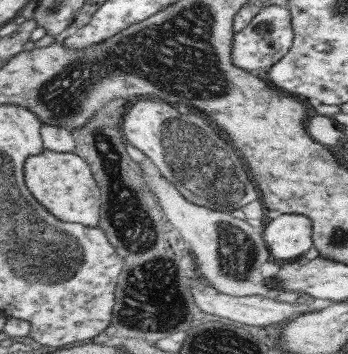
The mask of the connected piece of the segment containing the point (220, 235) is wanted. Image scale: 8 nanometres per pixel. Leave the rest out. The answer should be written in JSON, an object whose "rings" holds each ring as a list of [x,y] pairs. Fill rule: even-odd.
{"rings":[[[146,173],[145,179],[149,185],[152,185],[154,193],[159,197],[162,203],[165,203],[166,213],[171,221],[178,223],[180,229],[184,231],[184,239],[188,241],[188,246],[196,258],[198,269],[206,275],[210,285],[220,293],[233,296],[245,295],[263,295],[266,297],[275,297],[277,292],[268,288],[264,277],[260,274],[260,267],[271,261],[272,255],[263,240],[261,230],[254,231],[246,220],[234,218],[226,211],[213,210],[204,206],[199,206],[190,202],[185,195],[172,185],[172,181],[161,173],[160,176]]]}

